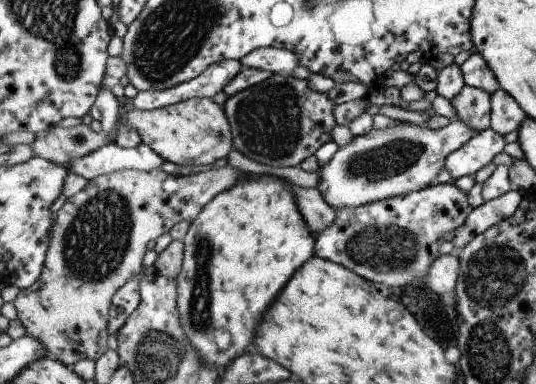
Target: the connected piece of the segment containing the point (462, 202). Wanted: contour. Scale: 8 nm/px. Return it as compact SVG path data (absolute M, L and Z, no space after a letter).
M435 183L406 196L387 198L358 208L339 208L337 221L324 232L315 234L315 255L345 266L369 281L402 287L429 273L441 257L441 241L466 224L473 212L467 193L450 183Z

